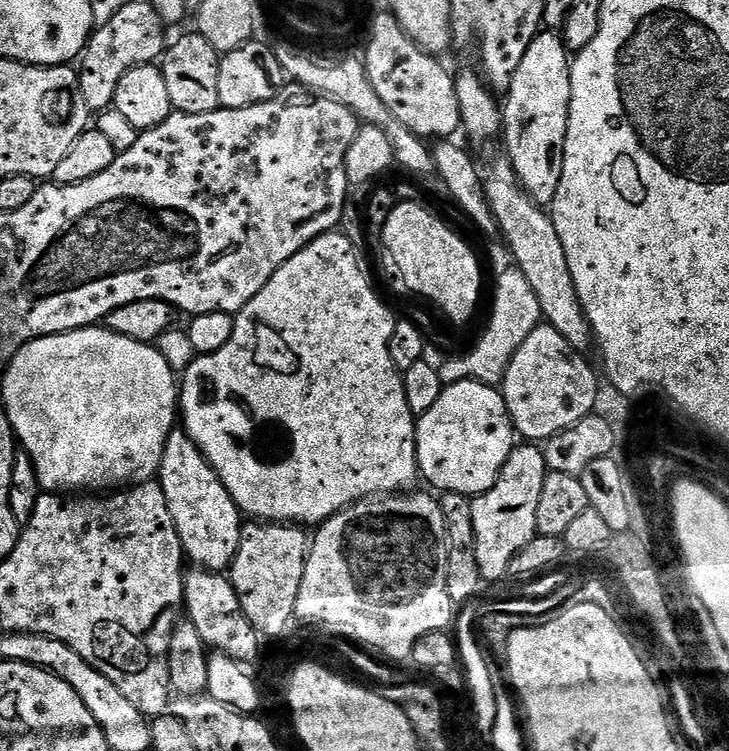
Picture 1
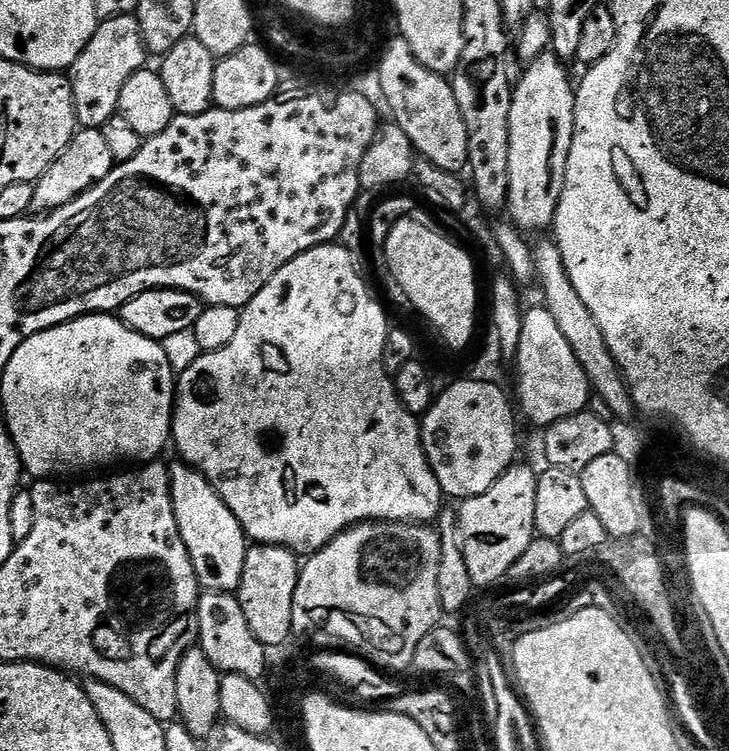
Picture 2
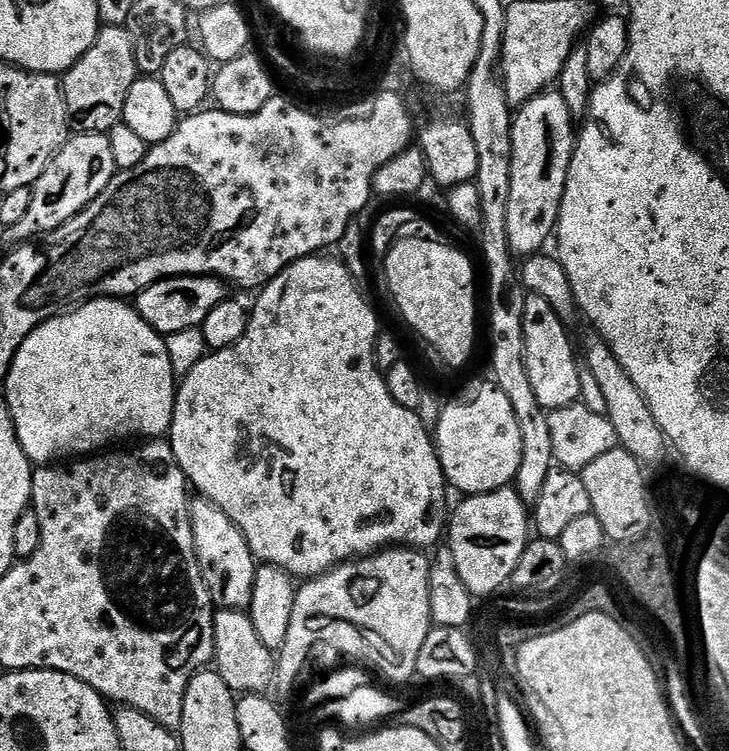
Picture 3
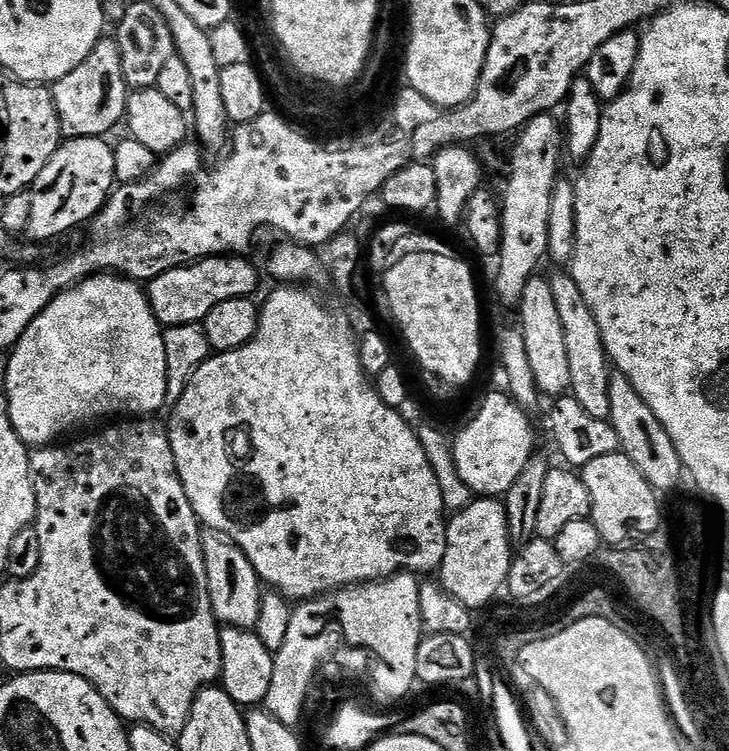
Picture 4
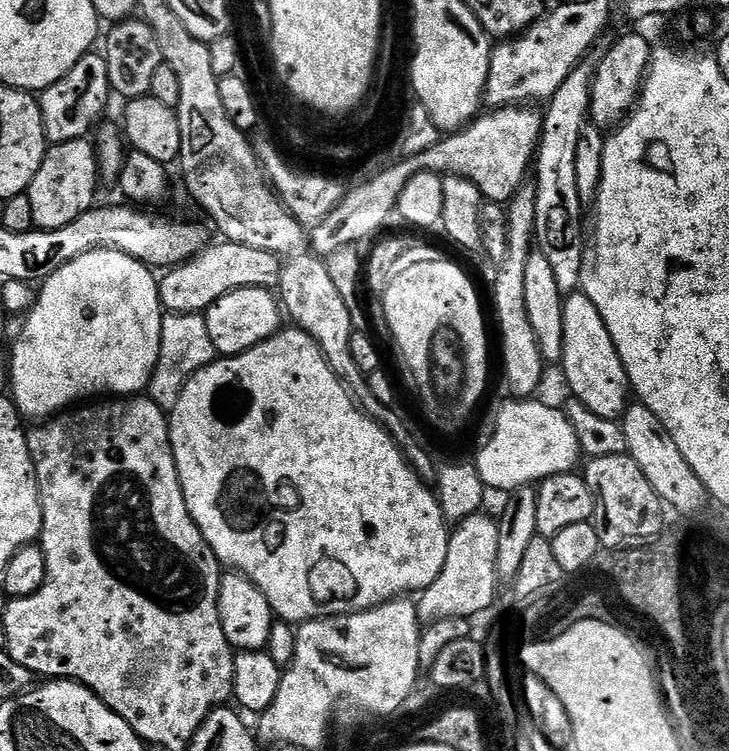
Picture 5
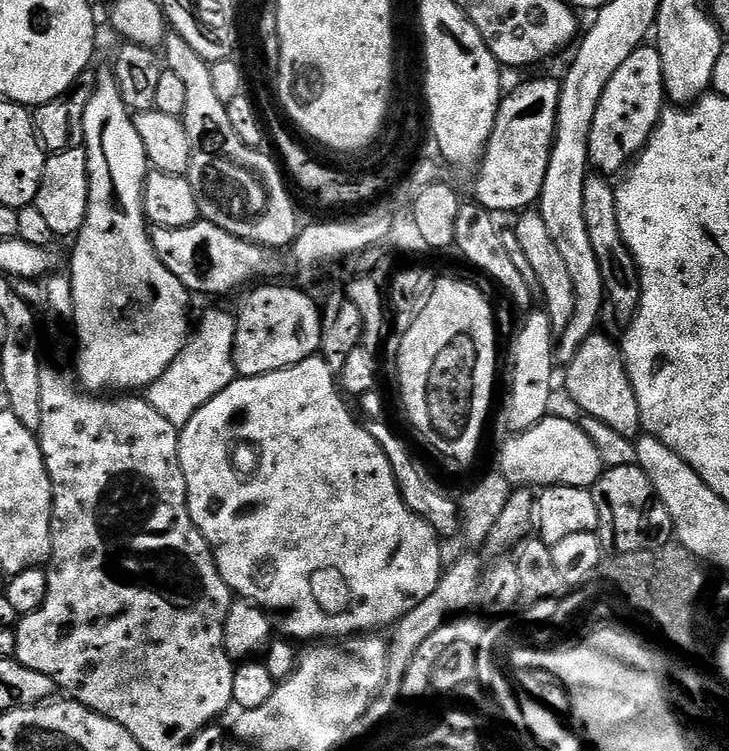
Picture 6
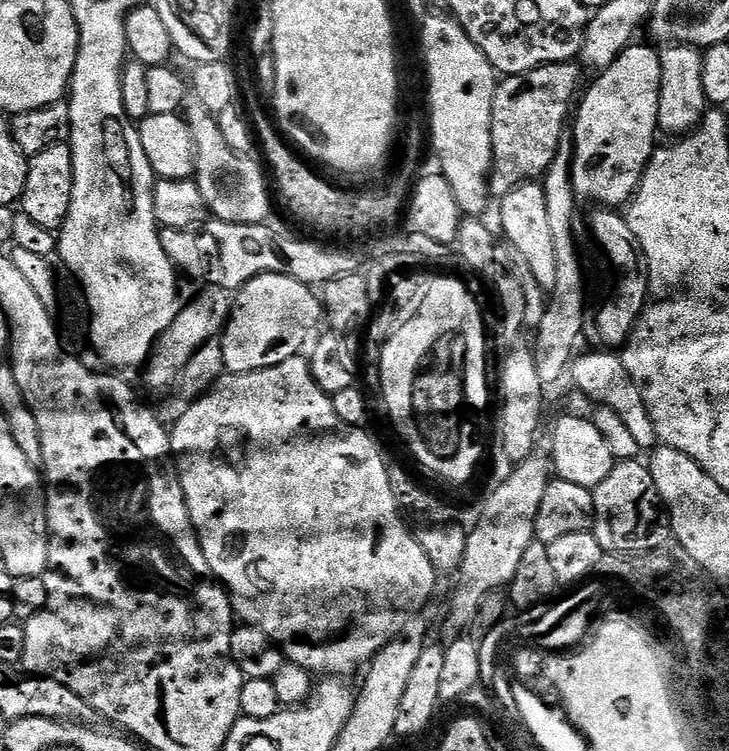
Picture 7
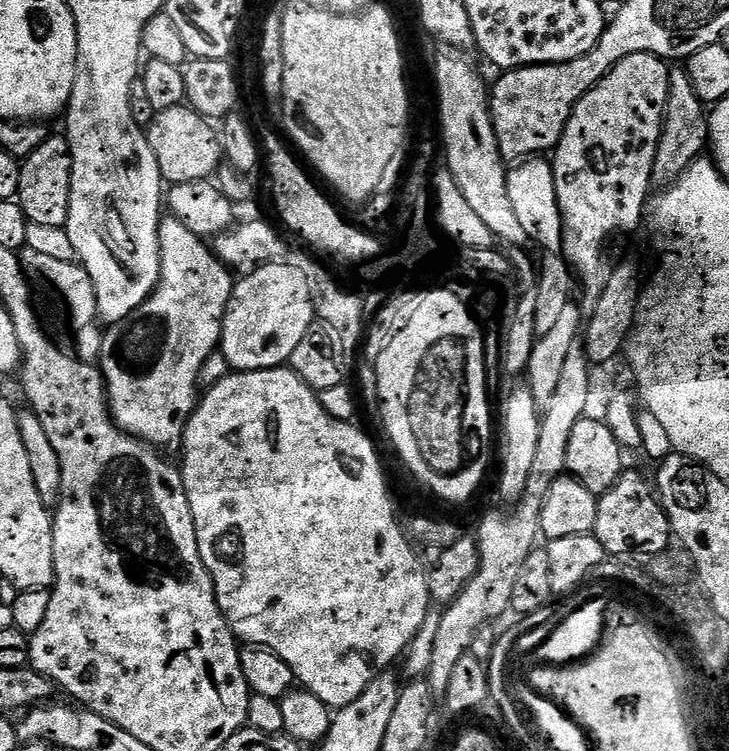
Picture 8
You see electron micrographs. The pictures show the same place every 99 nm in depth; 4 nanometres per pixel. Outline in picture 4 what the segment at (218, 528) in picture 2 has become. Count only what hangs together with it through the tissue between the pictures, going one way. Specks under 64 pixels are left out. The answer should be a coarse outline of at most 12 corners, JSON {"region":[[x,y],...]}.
{"region":[[221,532],[200,541],[217,624],[253,631],[262,581]]}

